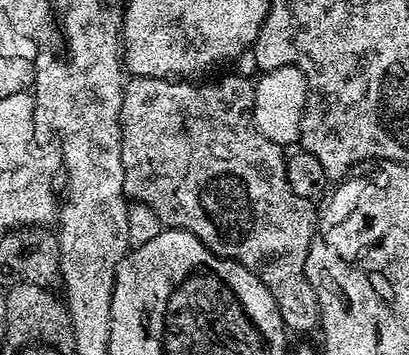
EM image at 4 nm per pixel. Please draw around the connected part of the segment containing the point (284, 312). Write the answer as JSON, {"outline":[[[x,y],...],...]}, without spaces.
{"outline":[[[228,74],[225,78],[214,79],[213,82],[203,82],[197,84],[192,80],[137,78],[135,76],[129,77],[125,81],[122,112],[120,113],[122,176],[124,177],[125,195],[133,203],[140,203],[146,208],[152,209],[154,214],[158,216],[161,227],[190,232],[194,236],[198,236],[198,240],[202,240],[202,244],[206,244],[206,248],[210,248],[210,252],[214,252],[219,258],[229,258],[242,264],[250,272],[254,272],[254,276],[258,276],[258,280],[266,286],[270,296],[274,296],[276,307],[280,310],[285,327],[289,331],[295,332],[297,330],[300,334],[308,334],[311,330],[315,331],[320,324],[320,305],[318,304],[318,296],[314,296],[307,278],[304,277],[304,269],[312,238],[316,235],[317,207],[309,199],[298,196],[294,192],[294,188],[290,188],[285,147],[279,146],[273,140],[268,140],[266,136],[262,136],[262,132],[255,126],[255,121],[252,118],[255,106],[253,79],[243,78],[240,74]]]}

